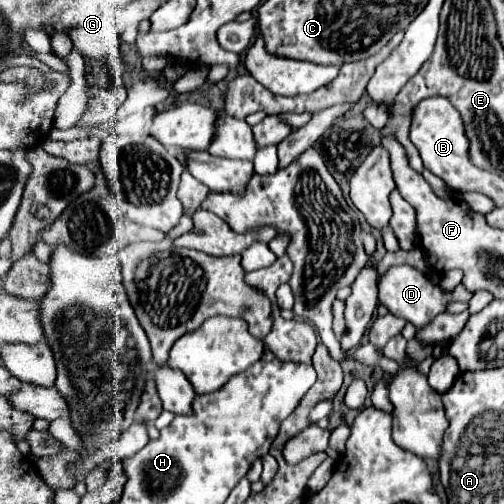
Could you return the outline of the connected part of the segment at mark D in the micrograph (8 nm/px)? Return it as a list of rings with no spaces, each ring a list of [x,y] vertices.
[[[398,265],[390,267],[388,273],[378,281],[378,301],[390,309],[392,315],[402,317],[416,325],[416,329],[422,329],[428,325],[436,315],[444,313],[448,303],[452,301],[464,301],[468,303],[468,289],[464,285],[458,285],[454,291],[444,291],[440,285],[434,285],[422,271],[410,267],[410,265]]]

